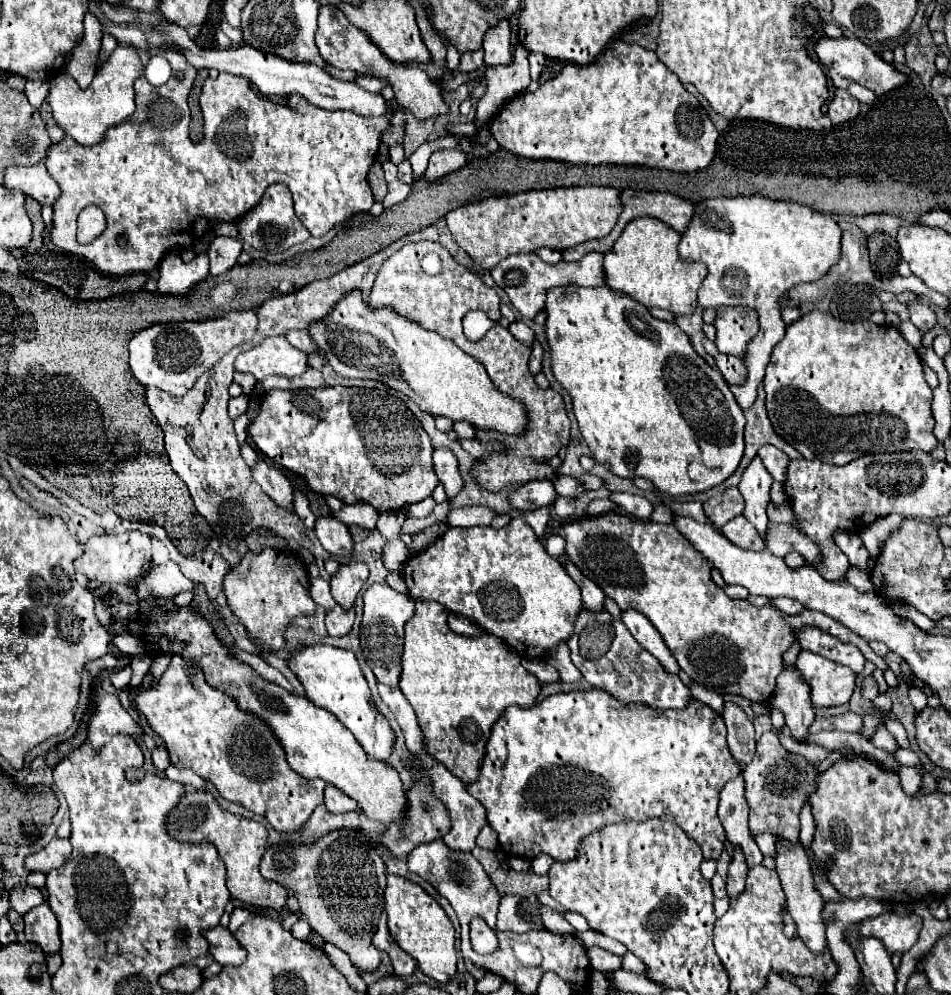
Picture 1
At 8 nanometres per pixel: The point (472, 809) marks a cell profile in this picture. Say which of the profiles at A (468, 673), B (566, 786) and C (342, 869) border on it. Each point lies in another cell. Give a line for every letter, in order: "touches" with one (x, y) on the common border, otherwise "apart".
A: touches (449, 771)
B: touches (479, 801)
C: apart

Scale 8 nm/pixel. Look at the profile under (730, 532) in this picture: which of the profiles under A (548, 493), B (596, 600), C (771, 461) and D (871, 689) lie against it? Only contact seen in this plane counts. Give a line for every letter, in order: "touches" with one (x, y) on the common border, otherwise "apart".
A: apart
B: apart
C: apart
D: apart

